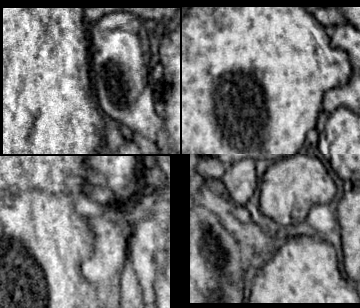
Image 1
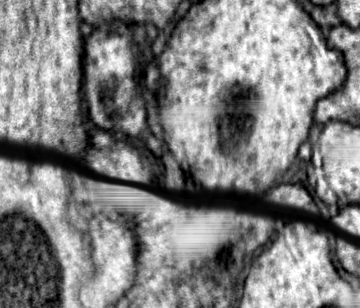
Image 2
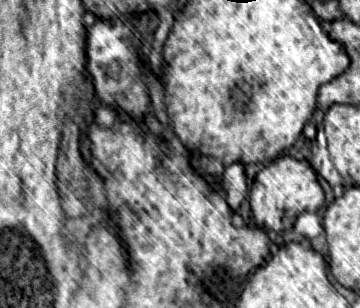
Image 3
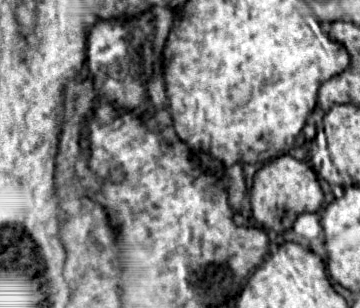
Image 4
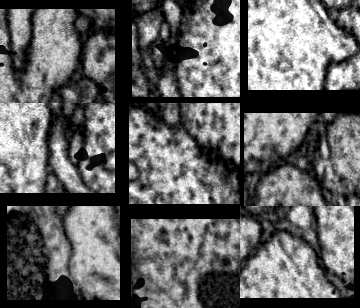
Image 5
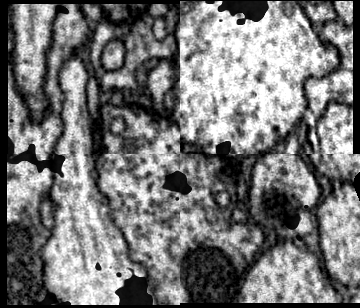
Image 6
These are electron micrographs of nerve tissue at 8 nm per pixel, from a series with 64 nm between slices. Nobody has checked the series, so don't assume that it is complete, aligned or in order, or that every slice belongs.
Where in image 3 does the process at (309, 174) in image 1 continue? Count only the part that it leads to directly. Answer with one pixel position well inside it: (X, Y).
(283, 190)

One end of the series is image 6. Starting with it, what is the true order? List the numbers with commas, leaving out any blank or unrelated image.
6, 5, 4, 3, 2, 1

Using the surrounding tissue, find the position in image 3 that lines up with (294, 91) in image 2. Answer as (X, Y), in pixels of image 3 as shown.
(297, 78)

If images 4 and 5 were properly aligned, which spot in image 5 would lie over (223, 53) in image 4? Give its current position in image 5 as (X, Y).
(234, 47)

